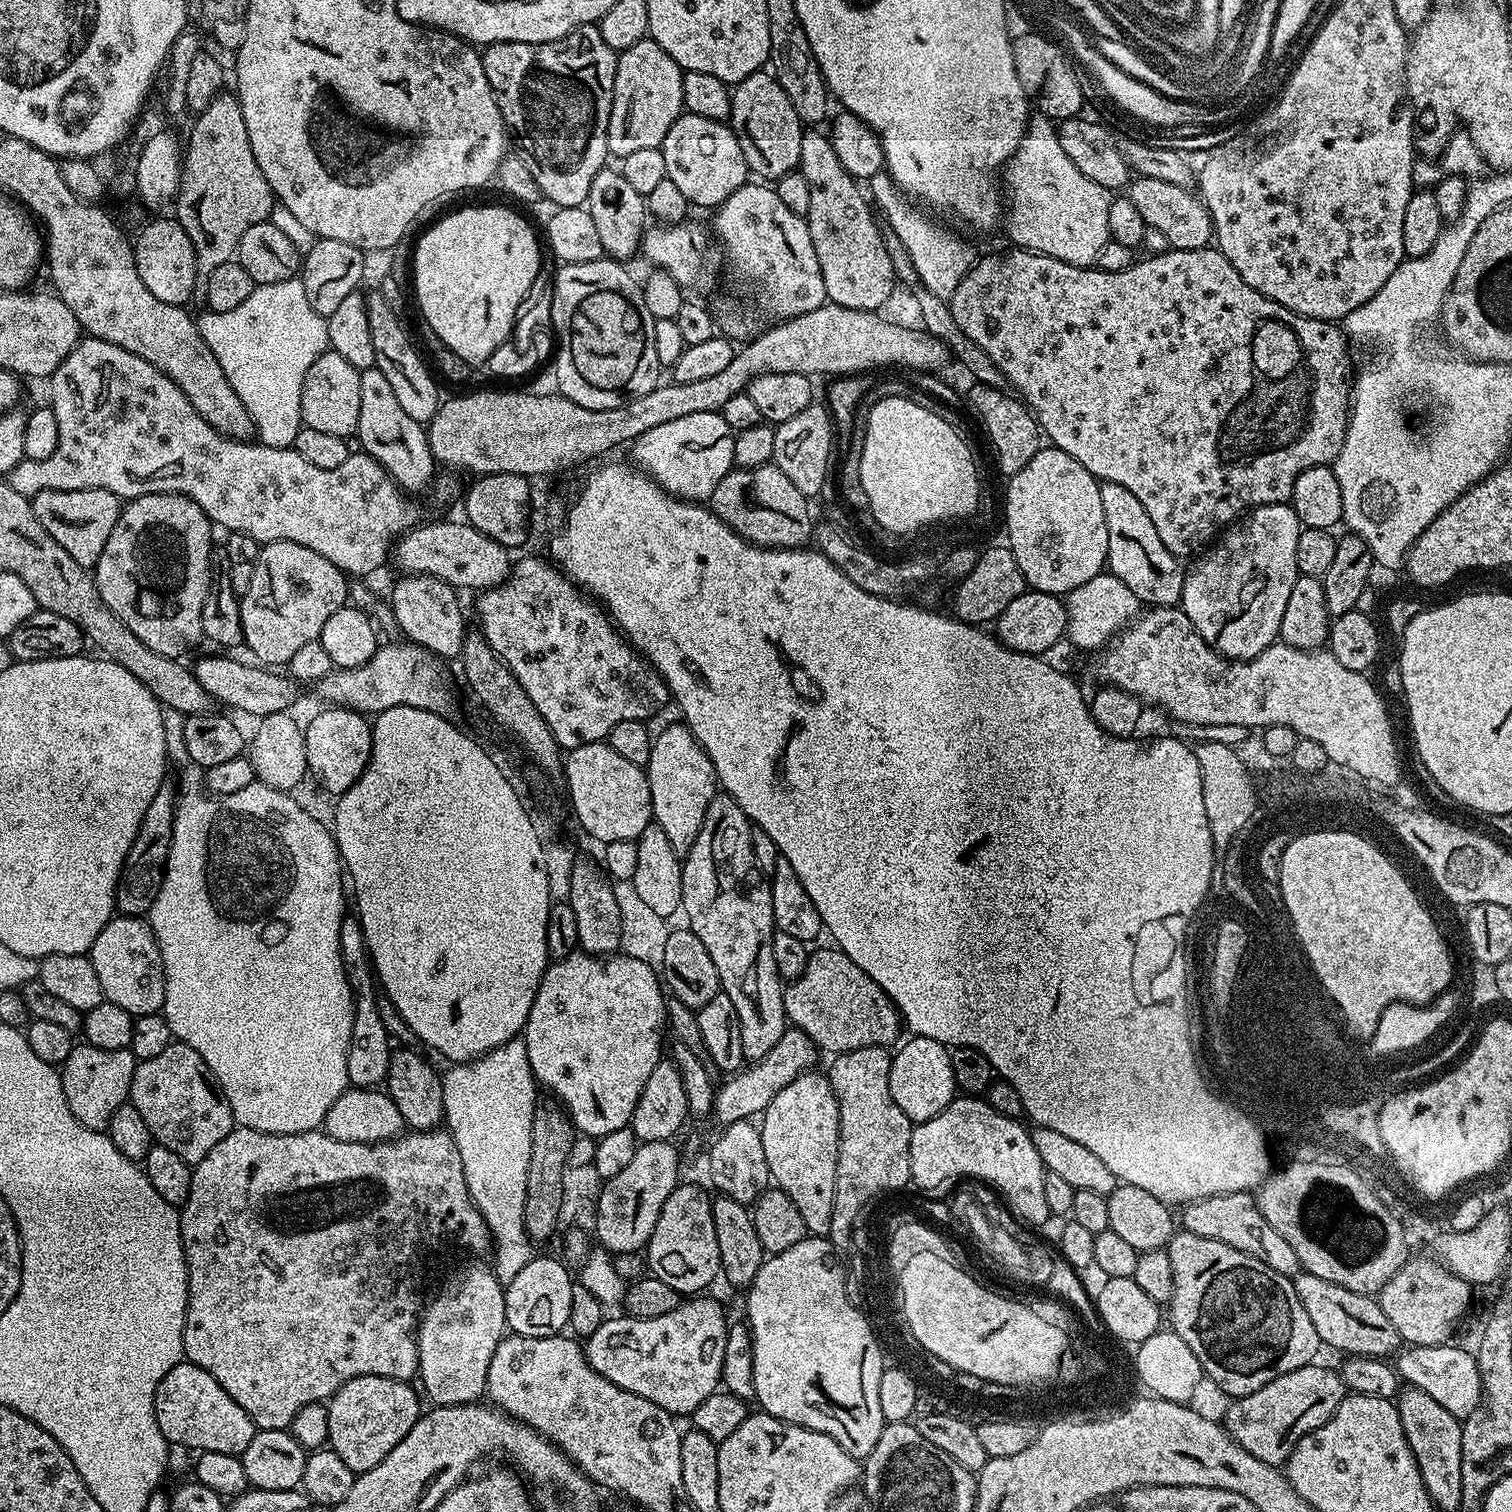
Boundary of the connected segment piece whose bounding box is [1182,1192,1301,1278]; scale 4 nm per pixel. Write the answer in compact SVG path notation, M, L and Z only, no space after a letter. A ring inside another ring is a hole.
M1231 1192L1202 1198L1192 1204L1183 1205L1182 1212L1184 1212L1183 1231L1193 1232L1202 1238L1214 1238L1218 1242L1226 1242L1226 1246L1234 1246L1234 1250L1242 1250L1242 1254L1250 1254L1254 1258L1266 1262L1266 1266L1270 1266L1270 1270L1278 1270L1278 1274L1283 1276L1292 1278L1301 1271L1298 1254L1294 1254L1293 1248L1286 1243L1286 1238L1282 1238L1282 1234L1278 1234L1278 1230L1274 1230L1274 1226L1270 1226L1270 1222L1266 1222L1266 1218L1262 1218L1262 1214L1256 1206L1256 1197L1252 1192Z

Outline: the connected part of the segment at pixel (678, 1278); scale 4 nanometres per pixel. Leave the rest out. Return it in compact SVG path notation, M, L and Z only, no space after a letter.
M677 1183L676 1189L672 1191L670 1198L666 1198L666 1202L658 1214L658 1222L654 1226L646 1245L646 1253L648 1252L647 1271L662 1282L666 1282L666 1286L670 1286L678 1293L700 1294L708 1290L708 1287L715 1282L716 1276L718 1280L721 1275L718 1234L716 1233L714 1214L712 1213L713 1197L711 1195L707 1196L696 1184L684 1183Z

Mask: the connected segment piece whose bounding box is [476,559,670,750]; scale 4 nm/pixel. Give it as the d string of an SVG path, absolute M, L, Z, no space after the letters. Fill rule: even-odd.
M547 559L544 560L524 560L521 564L519 561L520 604L495 604L495 602L488 597L491 595L481 595L484 597L477 602L476 612L480 615L480 625L478 625L478 628L483 635L484 641L503 658L506 662L506 666L514 674L514 678L518 678L518 682L522 682L522 690L526 690L526 694L530 697L530 702L534 702L534 706L538 706L538 714L542 714L546 726L550 726L550 730L554 734L554 738L560 744L561 749L571 750L583 744L595 744L603 741L610 734L610 730L614 730L614 726L618 726L618 722L630 722L631 720L651 721L651 716L654 715L664 703L669 703L670 700L668 688L664 685L664 680L657 674L655 668L649 666L637 655L632 645L624 639L616 625L612 623L608 613L604 611L603 607L601 607L599 603L589 599L581 589L577 588L576 585L564 575L559 567L553 566Z

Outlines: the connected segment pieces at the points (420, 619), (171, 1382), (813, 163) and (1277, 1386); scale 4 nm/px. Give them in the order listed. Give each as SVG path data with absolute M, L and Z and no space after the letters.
M404 574L392 588L390 605L397 620L399 631L408 636L407 639L420 648L441 658L459 657L466 627L464 628L464 612L460 609L457 589L433 576Z
M191 1362L174 1366L174 1370L162 1378L154 1398L154 1410L158 1430L162 1430L169 1445L196 1448L197 1453L213 1452L241 1457L246 1446L250 1446L250 1438L254 1438L258 1431L250 1414L246 1414L246 1410L242 1410L242 1406L238 1406L226 1390L222 1390L218 1378Z
M805 131L798 170L810 185L810 210L806 219L810 242L814 242L814 254L818 254L818 266L826 282L828 300L838 306L850 306L850 310L874 312L883 309L892 291L898 288L884 232L872 217L873 205L866 196L864 201L860 193L861 185L853 180L842 162L838 162L831 139L818 131Z
M1313 1362L1274 1378L1274 1382L1262 1386L1262 1390L1254 1390L1254 1394L1233 1399L1222 1423L1242 1450L1250 1450L1262 1462L1280 1466L1301 1438L1321 1428L1332 1417L1345 1395L1343 1375L1337 1369L1335 1372Z

